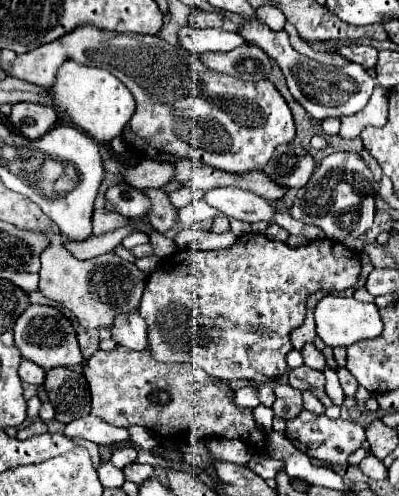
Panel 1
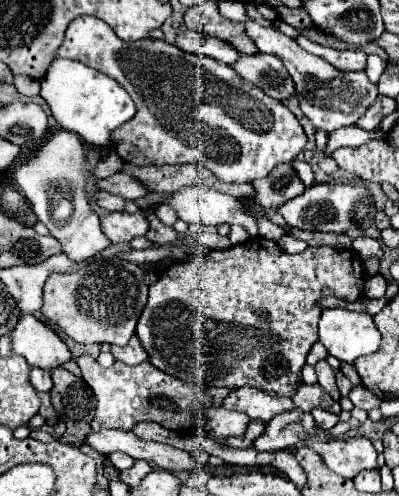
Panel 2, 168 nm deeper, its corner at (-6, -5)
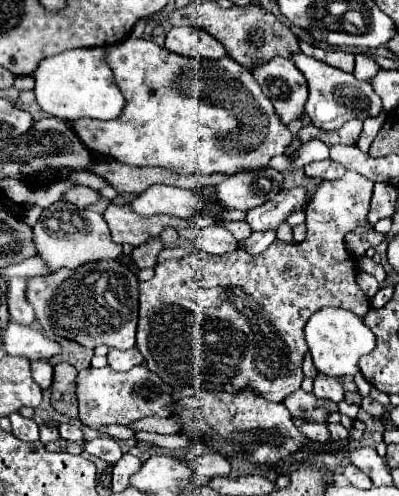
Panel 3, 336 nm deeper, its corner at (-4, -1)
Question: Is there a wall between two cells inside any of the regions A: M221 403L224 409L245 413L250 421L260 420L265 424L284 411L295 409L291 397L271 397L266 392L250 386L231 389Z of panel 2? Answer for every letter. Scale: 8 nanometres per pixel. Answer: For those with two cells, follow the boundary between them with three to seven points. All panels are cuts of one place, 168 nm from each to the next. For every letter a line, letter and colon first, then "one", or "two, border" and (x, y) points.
A: one

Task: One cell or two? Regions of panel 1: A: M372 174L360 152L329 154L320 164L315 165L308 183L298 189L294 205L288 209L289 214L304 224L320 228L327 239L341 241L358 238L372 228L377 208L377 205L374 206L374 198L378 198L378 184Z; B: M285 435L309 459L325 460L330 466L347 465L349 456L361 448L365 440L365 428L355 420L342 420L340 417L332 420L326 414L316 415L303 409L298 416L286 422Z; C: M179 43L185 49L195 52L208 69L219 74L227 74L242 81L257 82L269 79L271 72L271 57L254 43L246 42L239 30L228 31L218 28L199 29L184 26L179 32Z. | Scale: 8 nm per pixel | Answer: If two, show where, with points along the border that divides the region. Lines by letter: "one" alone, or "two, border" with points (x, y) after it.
A: one
B: one
C: two, border (246, 42), (227, 51), (214, 50), (197, 54)

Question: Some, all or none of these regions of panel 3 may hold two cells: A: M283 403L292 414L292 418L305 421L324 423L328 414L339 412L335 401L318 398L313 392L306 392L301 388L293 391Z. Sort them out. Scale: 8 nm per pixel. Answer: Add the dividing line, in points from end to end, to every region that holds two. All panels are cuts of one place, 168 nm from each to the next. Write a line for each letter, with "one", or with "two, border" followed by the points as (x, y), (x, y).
A: one

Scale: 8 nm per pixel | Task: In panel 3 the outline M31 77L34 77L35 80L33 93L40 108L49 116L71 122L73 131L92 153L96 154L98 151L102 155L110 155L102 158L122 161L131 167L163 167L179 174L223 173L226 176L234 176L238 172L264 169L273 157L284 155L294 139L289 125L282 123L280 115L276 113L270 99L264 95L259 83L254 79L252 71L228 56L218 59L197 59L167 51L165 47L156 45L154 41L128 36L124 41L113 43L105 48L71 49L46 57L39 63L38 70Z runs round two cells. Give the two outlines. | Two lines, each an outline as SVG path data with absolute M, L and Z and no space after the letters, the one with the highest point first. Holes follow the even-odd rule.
M128 36L124 41L105 47L105 61L112 69L115 81L122 94L124 94L124 98L126 98L125 111L116 120L102 122L96 119L81 119L73 124L73 131L76 132L86 148L89 148L94 154L98 151L102 155L110 155L102 158L122 161L122 163L126 163L131 167L163 167L179 174L223 173L226 176L234 176L238 172L264 169L273 157L284 155L294 139L294 134L290 131L289 125L282 123L280 115L276 113L270 99L264 95L259 83L254 79L252 71L243 67L240 63L236 63L234 59L228 56L218 59L197 59L196 57L183 56L167 51L165 47L156 45L154 41Z
M78 48L46 57L32 74L35 100L49 116L67 122L96 119L102 122L116 120L126 108L126 98L120 91L112 69L105 61L105 48Z

